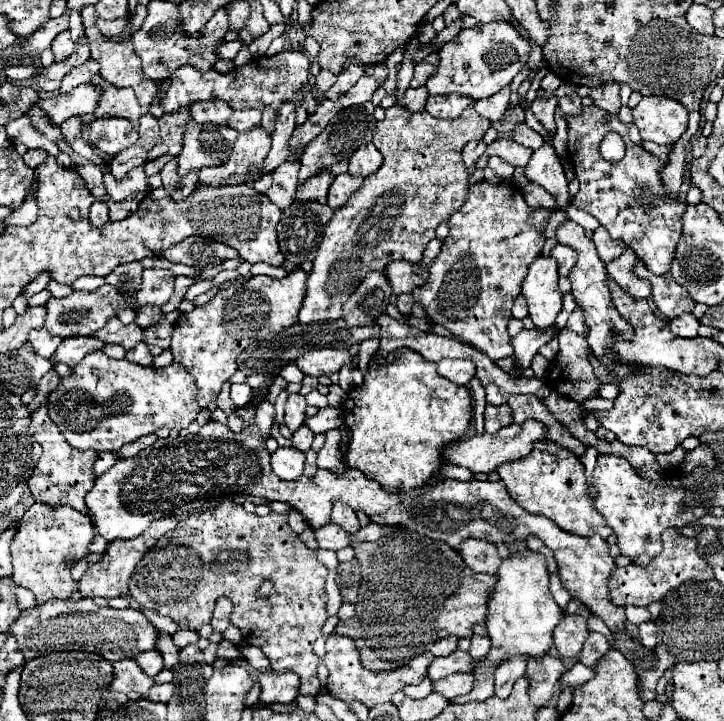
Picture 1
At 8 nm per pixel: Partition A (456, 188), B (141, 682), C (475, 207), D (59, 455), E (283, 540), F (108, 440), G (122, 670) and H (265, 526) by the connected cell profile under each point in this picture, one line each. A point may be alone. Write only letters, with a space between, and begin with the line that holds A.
A
B G
C
D
E H
F

